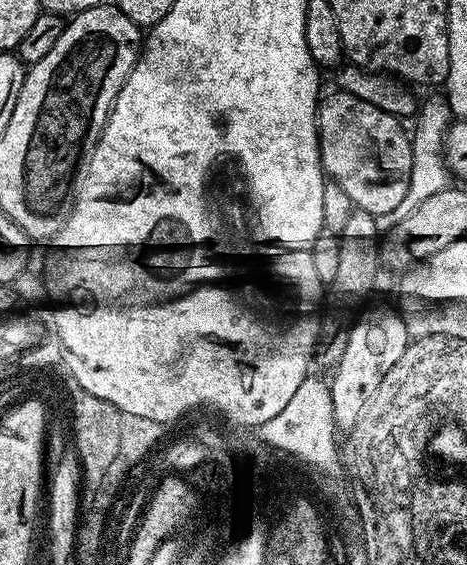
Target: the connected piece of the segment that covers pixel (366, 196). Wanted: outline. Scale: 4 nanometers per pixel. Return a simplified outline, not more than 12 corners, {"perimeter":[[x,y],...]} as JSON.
{"perimeter":[[339,89],[319,100],[320,165],[375,217],[405,206],[412,140]]}

